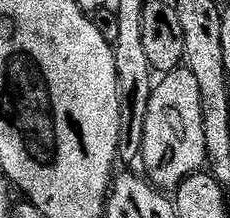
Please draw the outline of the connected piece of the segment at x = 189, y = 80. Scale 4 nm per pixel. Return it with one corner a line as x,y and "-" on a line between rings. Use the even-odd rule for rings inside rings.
184,68
172,70
170,74
160,75
156,79
153,91
151,92
151,104
147,104
147,124
143,128
143,136
139,140
139,146
141,146
141,162
145,165
145,171
143,171
144,177
162,192
176,191
177,186
183,184
183,180
187,180
192,174
198,173
206,165
207,139
203,136
203,100
199,100
199,83
195,81
195,75
191,71

